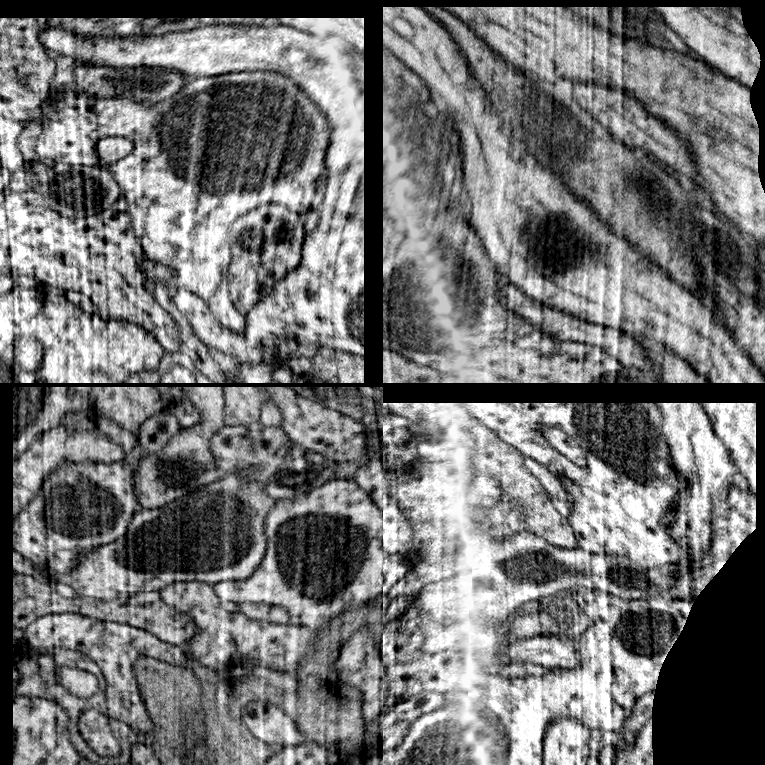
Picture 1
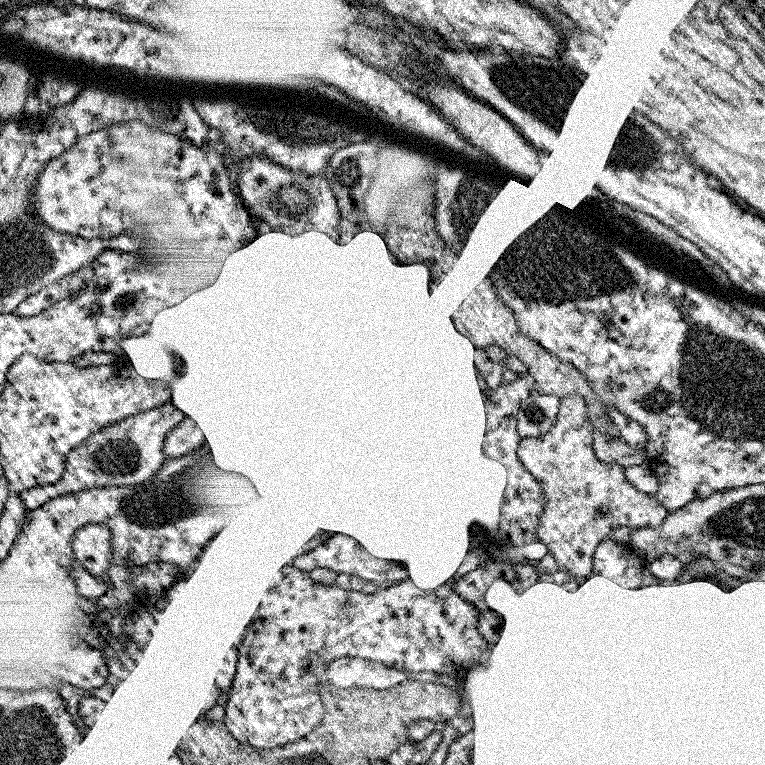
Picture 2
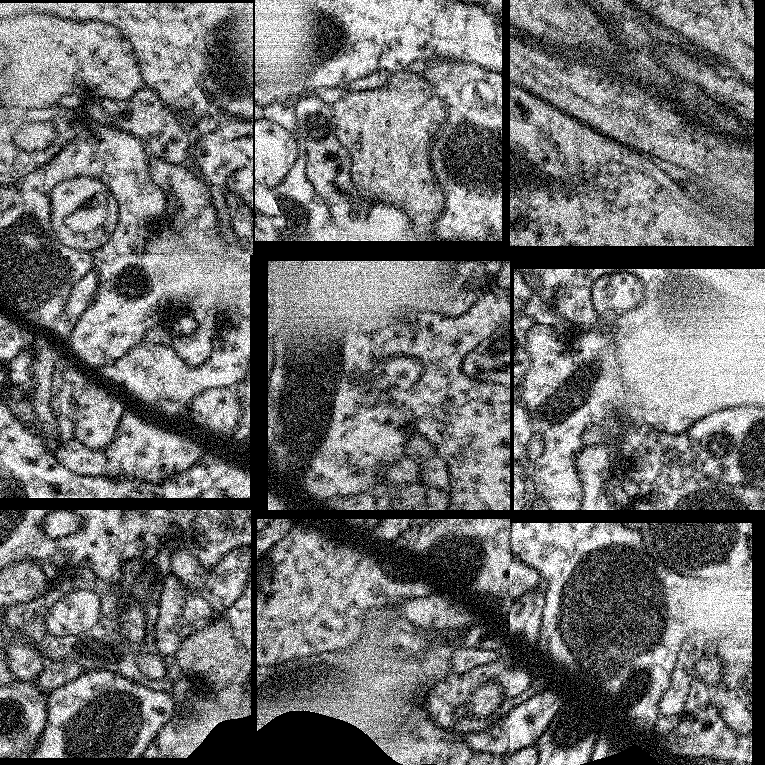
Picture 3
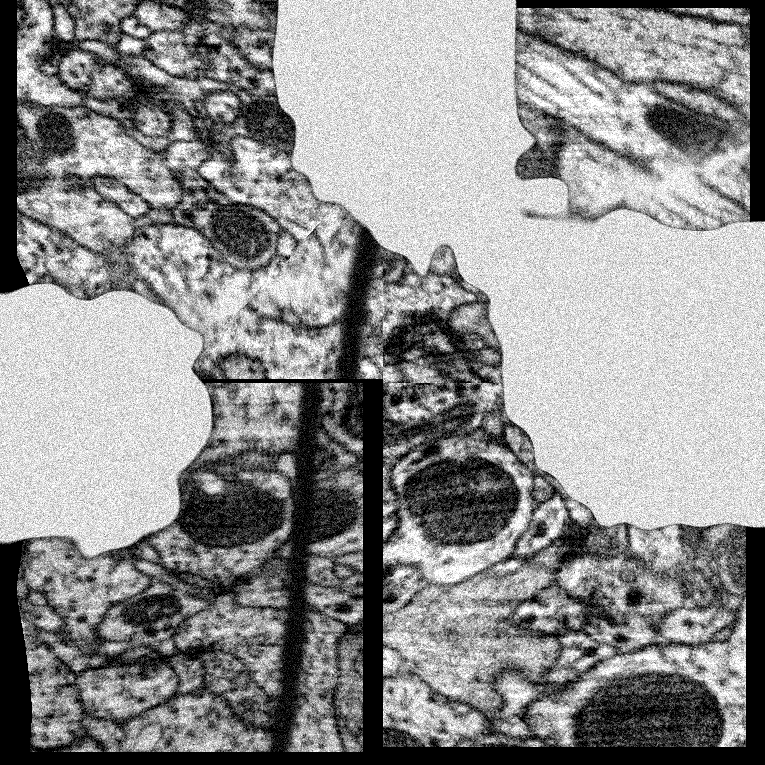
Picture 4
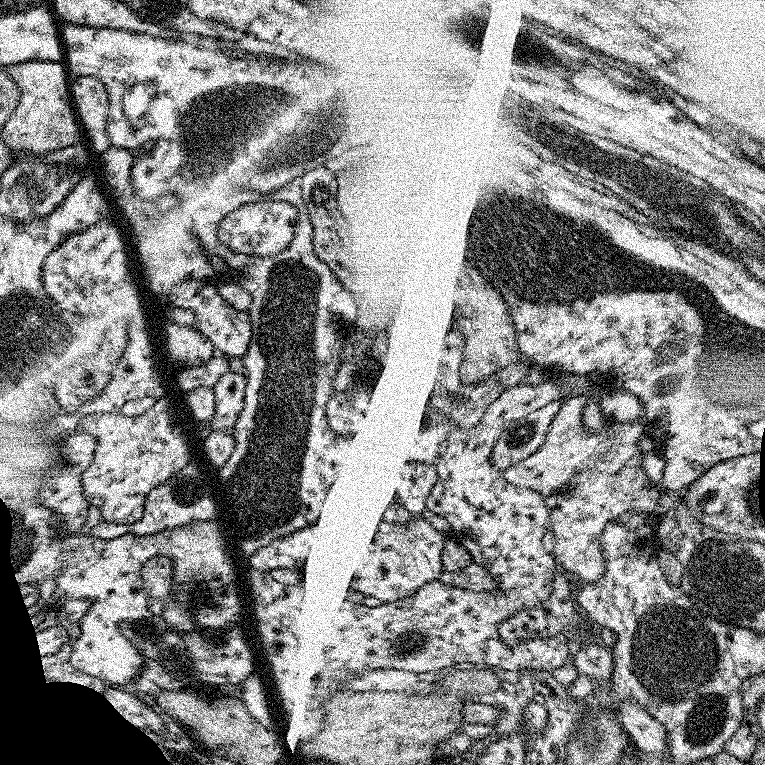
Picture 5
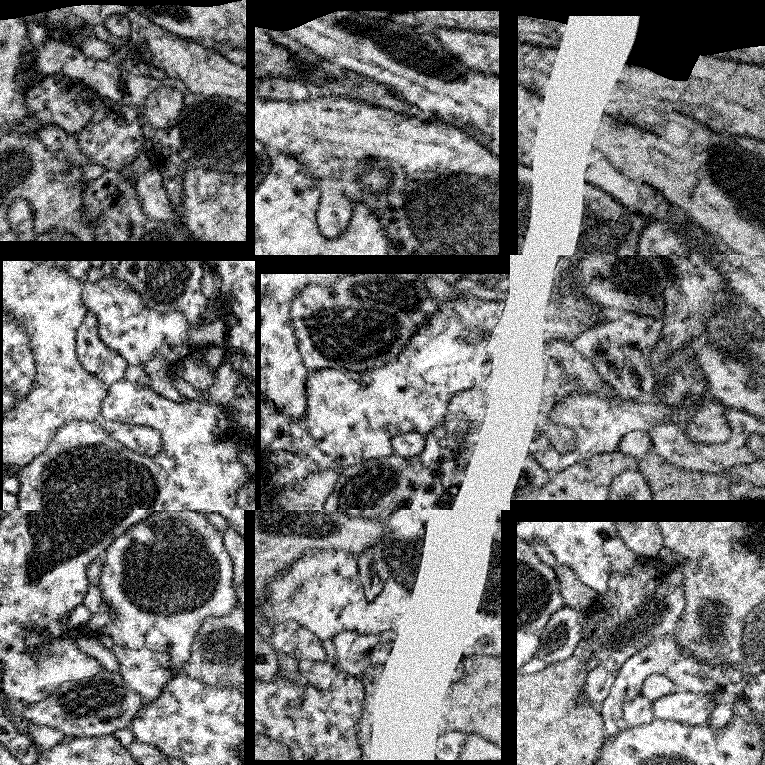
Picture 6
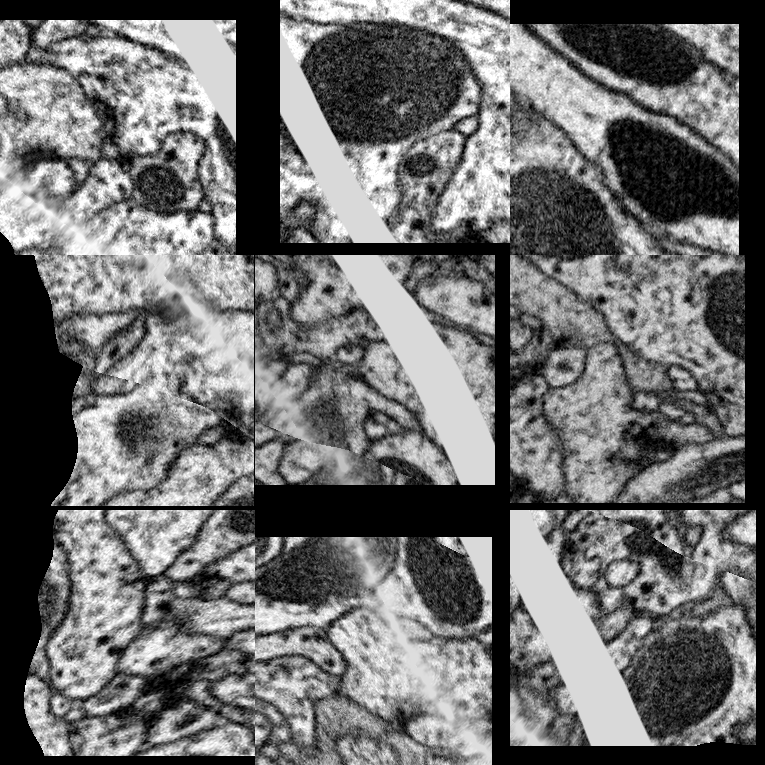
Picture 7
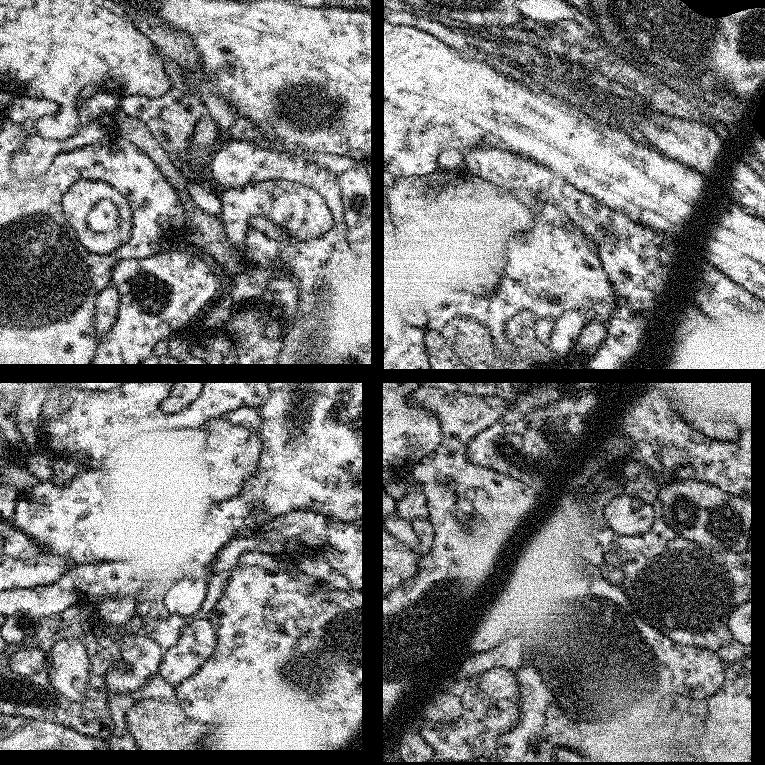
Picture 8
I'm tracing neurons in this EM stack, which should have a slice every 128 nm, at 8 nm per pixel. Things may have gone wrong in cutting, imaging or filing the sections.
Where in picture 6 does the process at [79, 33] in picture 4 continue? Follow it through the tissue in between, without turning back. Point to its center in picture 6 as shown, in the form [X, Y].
[485, 226]

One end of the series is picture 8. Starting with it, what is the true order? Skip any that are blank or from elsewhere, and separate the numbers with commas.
8, 3, 5, 2, 7, 1, 4, 6

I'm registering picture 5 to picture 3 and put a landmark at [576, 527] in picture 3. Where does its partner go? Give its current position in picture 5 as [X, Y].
[622, 585]

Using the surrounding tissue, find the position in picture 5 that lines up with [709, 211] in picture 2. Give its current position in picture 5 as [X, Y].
[711, 148]

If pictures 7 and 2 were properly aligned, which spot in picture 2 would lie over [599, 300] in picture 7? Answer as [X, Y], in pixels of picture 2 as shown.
[573, 350]

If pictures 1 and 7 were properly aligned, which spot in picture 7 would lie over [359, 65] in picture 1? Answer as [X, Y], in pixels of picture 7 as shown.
[486, 23]

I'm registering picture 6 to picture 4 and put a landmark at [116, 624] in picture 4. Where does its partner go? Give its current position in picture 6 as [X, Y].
[63, 710]

